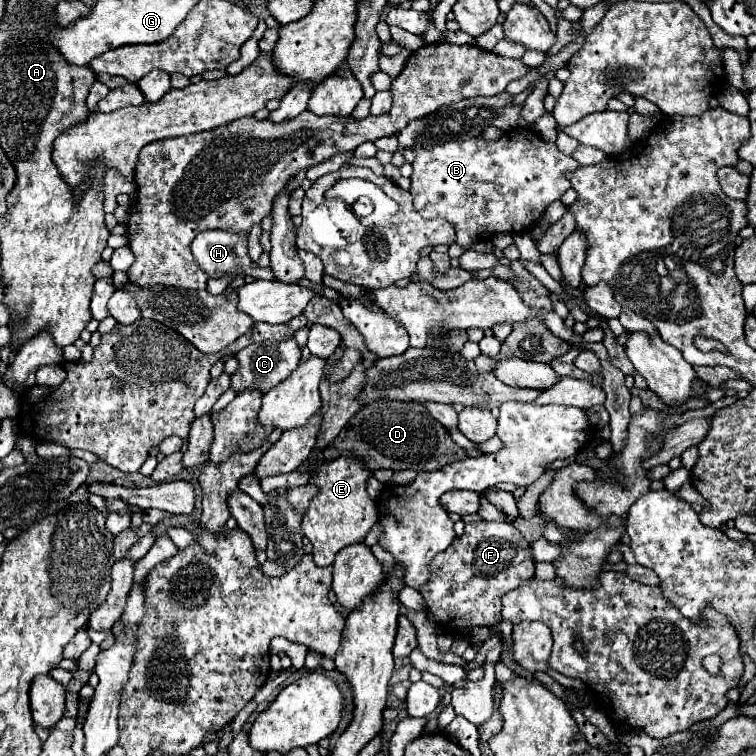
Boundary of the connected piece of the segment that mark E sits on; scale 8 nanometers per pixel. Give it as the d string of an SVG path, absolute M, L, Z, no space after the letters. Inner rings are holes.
M339 456L331 462L321 462L315 468L313 484L317 484L321 492L311 500L307 512L303 514L301 530L313 544L313 560L317 566L331 566L341 548L361 544L377 522L377 506L365 490L369 474L371 470L363 468L363 464L353 456Z

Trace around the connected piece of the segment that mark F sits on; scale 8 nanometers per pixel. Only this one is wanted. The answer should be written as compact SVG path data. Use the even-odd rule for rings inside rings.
M469 522L463 536L431 560L431 578L419 590L437 622L451 628L493 626L501 620L501 596L535 574L529 542L509 522Z

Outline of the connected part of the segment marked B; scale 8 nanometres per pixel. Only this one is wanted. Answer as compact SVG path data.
M511 128L499 140L485 140L481 136L463 140L463 142L447 142L435 146L433 150L415 148L415 162L411 174L411 196L415 202L415 210L423 218L445 218L453 224L457 232L457 244L469 250L479 240L489 240L491 234L499 232L525 232L529 230L551 202L559 200L571 188L565 170L577 170L581 164L559 152L553 142L545 142L531 128Z

